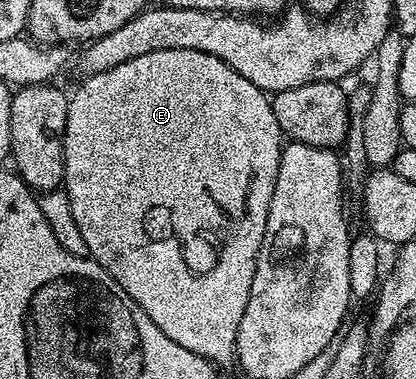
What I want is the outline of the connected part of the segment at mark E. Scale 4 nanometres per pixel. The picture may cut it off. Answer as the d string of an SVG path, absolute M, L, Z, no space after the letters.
M155 50L155 54L142 54L139 58L131 58L131 62L123 62L123 66L115 66L115 70L103 70L103 74L95 74L91 79L85 78L82 81L82 84L69 96L67 126L65 127L65 183L63 190L67 194L67 198L71 198L71 214L79 226L79 234L83 234L83 242L87 242L89 256L96 264L103 266L103 270L107 270L107 274L111 274L111 278L115 278L115 282L119 282L119 286L123 286L127 298L131 298L131 302L135 302L135 306L139 306L139 310L143 310L143 314L147 314L147 318L151 318L151 322L155 322L155 326L159 326L159 330L163 330L163 334L167 334L167 338L171 338L171 342L179 342L179 346L183 346L183 350L191 350L191 354L199 354L206 358L221 356L227 351L230 353L237 347L239 322L243 322L243 310L247 310L247 298L251 298L251 278L255 278L255 262L259 258L259 246L263 246L263 230L267 230L267 210L271 210L271 194L275 194L275 178L279 174L283 133L279 122L275 122L272 99L261 89L256 88L254 84L247 82L247 78L243 78L243 74L235 74L235 70L231 70L231 66L227 66L223 62L219 62L219 58L215 58L211 54L203 54L199 50L187 50L186 52Z

